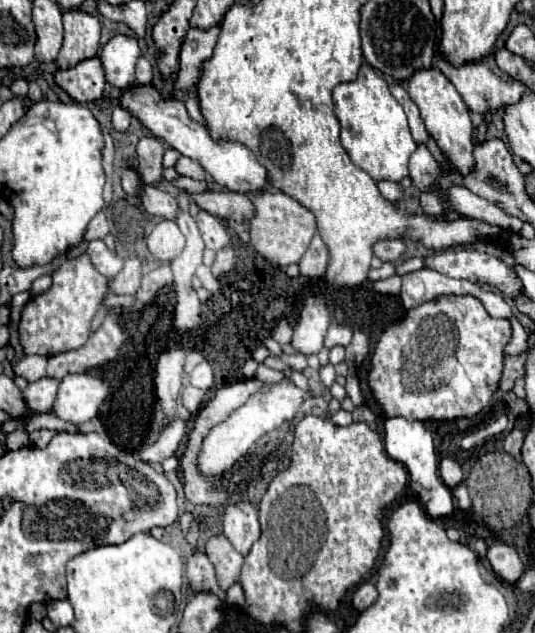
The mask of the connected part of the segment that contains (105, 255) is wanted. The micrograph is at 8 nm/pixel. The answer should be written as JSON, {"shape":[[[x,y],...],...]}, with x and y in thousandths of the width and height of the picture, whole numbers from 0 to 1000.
{"shape":[[[168,381],[164,403],[172,409],[172,419],[198,438],[213,438],[232,422],[232,409],[217,409],[217,403],[198,390],[194,381]]]}

